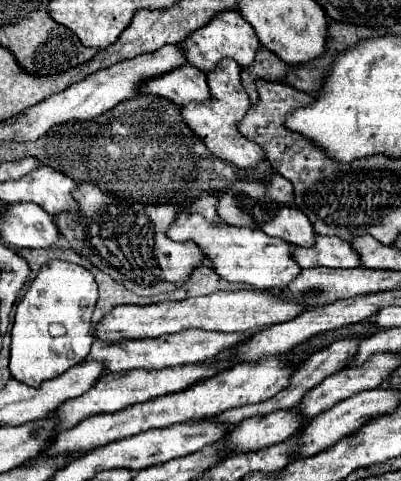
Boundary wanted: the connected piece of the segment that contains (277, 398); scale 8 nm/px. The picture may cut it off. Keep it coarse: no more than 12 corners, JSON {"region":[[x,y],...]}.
{"region":[[360,339],[334,341],[294,371],[290,387],[214,421],[238,425],[296,407],[326,377],[348,367]]}

